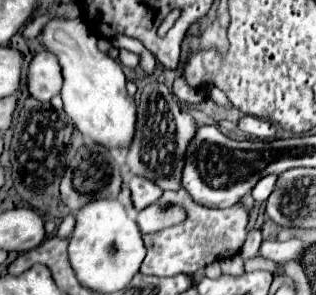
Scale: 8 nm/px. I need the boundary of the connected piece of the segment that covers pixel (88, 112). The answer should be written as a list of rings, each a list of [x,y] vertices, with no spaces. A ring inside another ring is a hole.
[[[83,18],[77,20],[53,20],[43,28],[43,44],[51,50],[63,68],[61,98],[71,122],[93,144],[109,150],[127,150],[135,138],[137,106],[125,90],[125,76],[121,64],[97,50],[97,36],[91,34]]]

